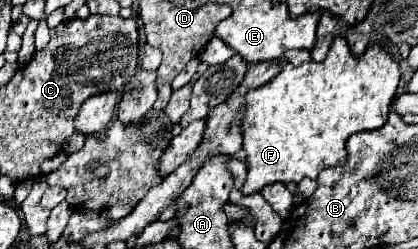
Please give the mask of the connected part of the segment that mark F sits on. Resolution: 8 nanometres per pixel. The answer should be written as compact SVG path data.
M337 37L331 43L331 49L323 63L311 61L301 63L299 67L293 67L289 63L273 81L269 81L269 85L249 91L245 95L245 117L241 119L243 151L247 155L247 179L243 185L243 193L257 193L265 185L271 185L275 181L299 183L305 177L315 179L327 167L345 165L347 139L357 131L373 131L385 125L389 105L399 85L399 77L399 65L381 47L371 45L363 57L355 59L349 53L347 41L343 37Z

